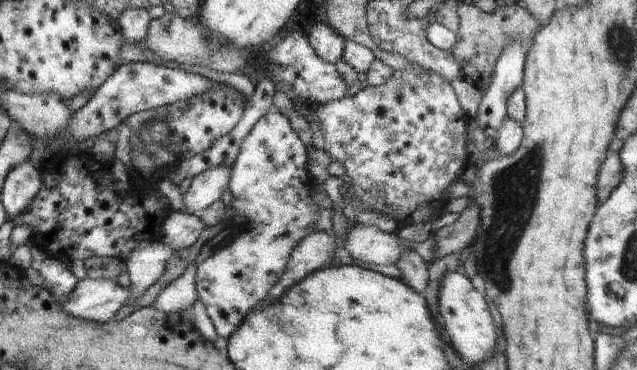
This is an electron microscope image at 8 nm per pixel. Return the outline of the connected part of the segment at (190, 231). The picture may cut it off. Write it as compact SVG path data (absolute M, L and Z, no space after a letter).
M170 209L162 224L162 243L174 250L190 248L205 228L198 215Z

